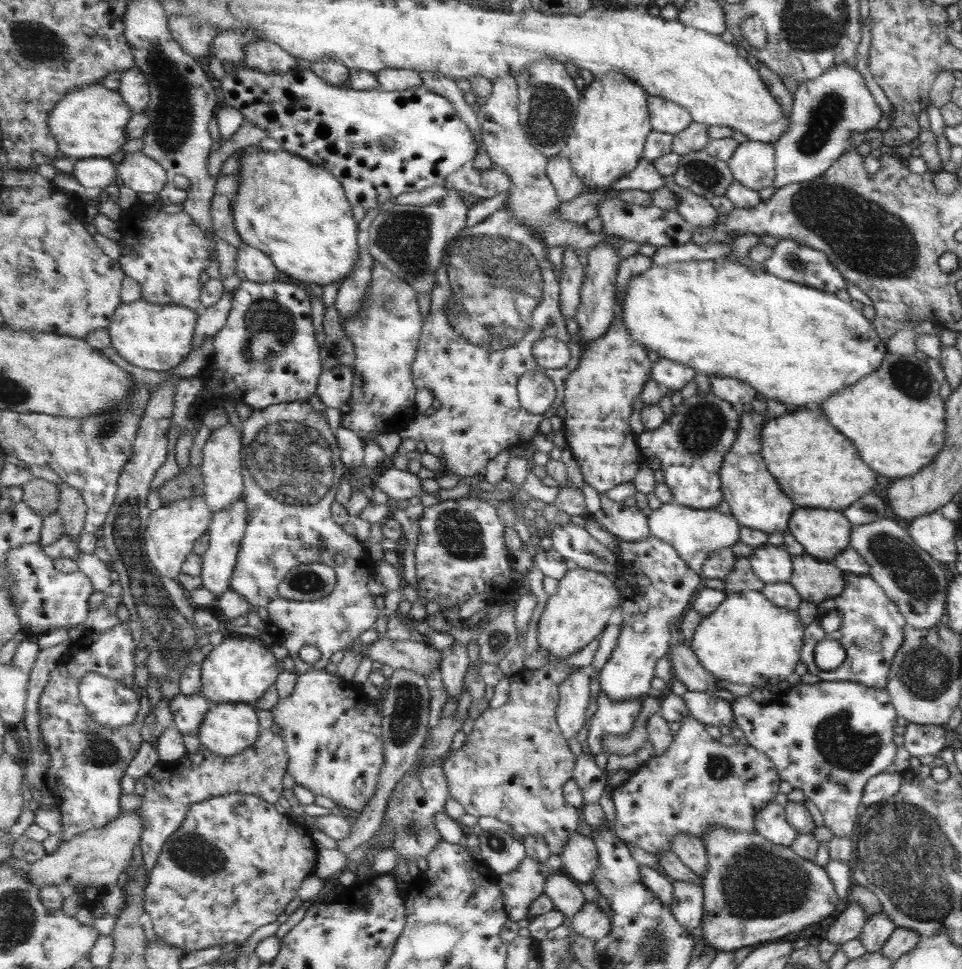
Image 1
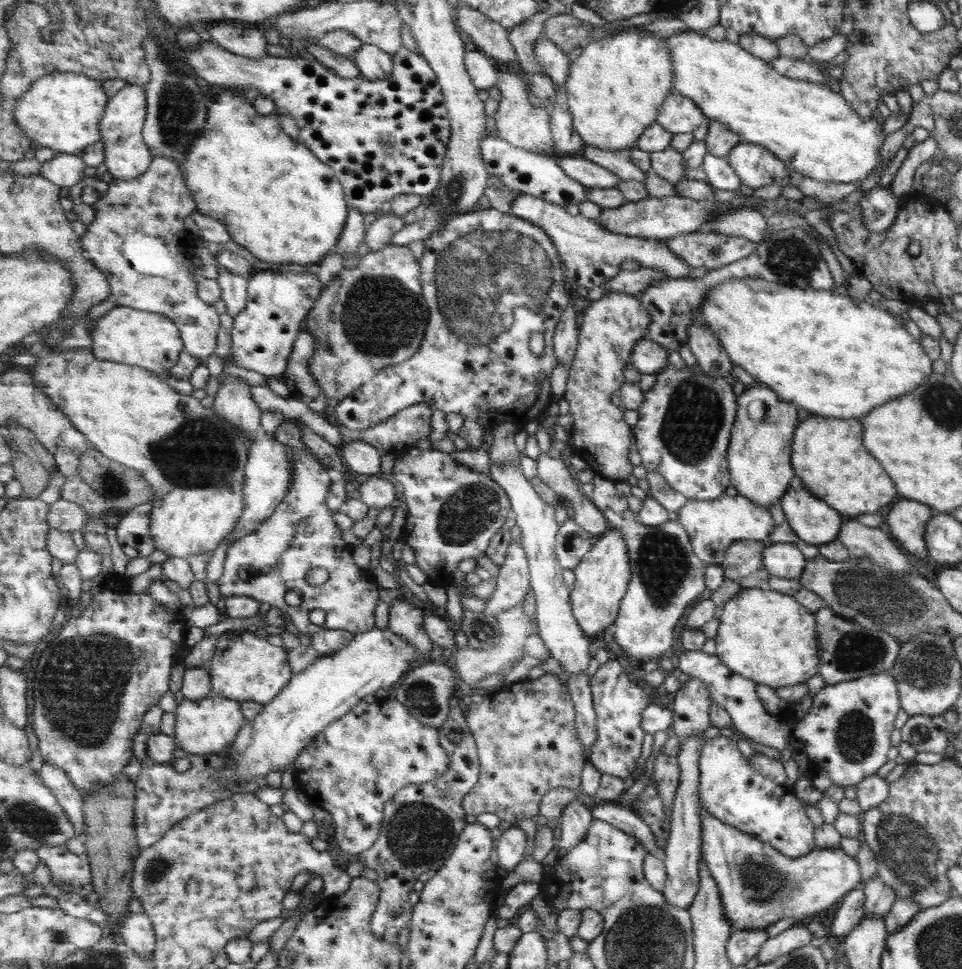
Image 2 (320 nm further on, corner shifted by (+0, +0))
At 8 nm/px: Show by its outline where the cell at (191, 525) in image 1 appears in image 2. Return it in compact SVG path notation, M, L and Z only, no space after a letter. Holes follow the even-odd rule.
M79 347L67 351L44 351L40 354L37 363L32 366L34 379L41 387L41 390L48 394L52 401L73 421L73 424L92 442L93 448L100 450L109 458L142 472L142 475L149 481L154 488L158 499L153 504L151 538L157 551L161 551L170 557L187 558L190 555L211 553L217 546L221 547L221 542L226 540L235 531L239 519L243 517L245 509L244 482L246 475L246 464L248 464L249 449L252 446L250 438L240 431L234 424L228 423L220 417L213 408L205 408L197 398L190 395L183 395L177 392L173 386L158 374L140 366L131 366L120 362L97 358L91 348Z

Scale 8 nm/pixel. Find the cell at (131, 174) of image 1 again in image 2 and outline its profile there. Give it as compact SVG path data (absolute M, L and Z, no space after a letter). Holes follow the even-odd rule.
M129 83L116 96L110 98L102 118L100 131L105 147L105 167L116 179L135 179L145 174L152 166L151 155L145 142L144 126L148 110L146 87Z

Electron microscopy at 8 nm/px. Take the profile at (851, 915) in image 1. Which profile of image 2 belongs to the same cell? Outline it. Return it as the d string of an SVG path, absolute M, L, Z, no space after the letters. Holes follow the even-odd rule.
M861 887L851 889L841 897L841 904L831 920L831 935L845 936L854 929L864 912L864 894Z

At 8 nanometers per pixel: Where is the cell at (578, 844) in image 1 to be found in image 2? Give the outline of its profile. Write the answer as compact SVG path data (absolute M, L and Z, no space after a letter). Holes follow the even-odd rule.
M579 800L570 802L560 818L561 834L557 846L565 852L577 846L585 838L594 819L592 810L589 810L583 802Z

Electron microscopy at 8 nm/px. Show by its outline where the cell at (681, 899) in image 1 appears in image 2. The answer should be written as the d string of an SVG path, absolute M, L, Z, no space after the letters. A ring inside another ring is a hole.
M699 735L680 738L681 748L678 752L678 763L681 769L680 783L677 790L672 814L672 833L668 837L668 848L664 852L664 861L669 880L662 892L670 903L675 906L688 908L697 892L698 874L697 865L701 861L701 829L698 810L698 749L704 739Z

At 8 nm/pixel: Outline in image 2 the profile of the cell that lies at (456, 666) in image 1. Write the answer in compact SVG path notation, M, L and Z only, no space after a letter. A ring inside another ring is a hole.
M521 538L515 539L498 574L496 588L488 599L488 608L483 613L497 617L501 611L523 603L531 589L529 560Z

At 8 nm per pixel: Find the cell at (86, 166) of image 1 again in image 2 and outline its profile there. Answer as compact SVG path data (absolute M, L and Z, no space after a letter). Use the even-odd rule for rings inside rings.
M60 153L40 167L40 176L59 186L75 186L85 178L88 165L80 155Z

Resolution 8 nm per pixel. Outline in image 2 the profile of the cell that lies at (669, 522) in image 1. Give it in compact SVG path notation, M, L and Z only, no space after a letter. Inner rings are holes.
M739 493L735 496L721 494L713 500L688 499L676 521L687 530L694 556L705 565L719 565L724 561L728 547L737 541L765 540L774 526L768 508L755 506L753 501Z

